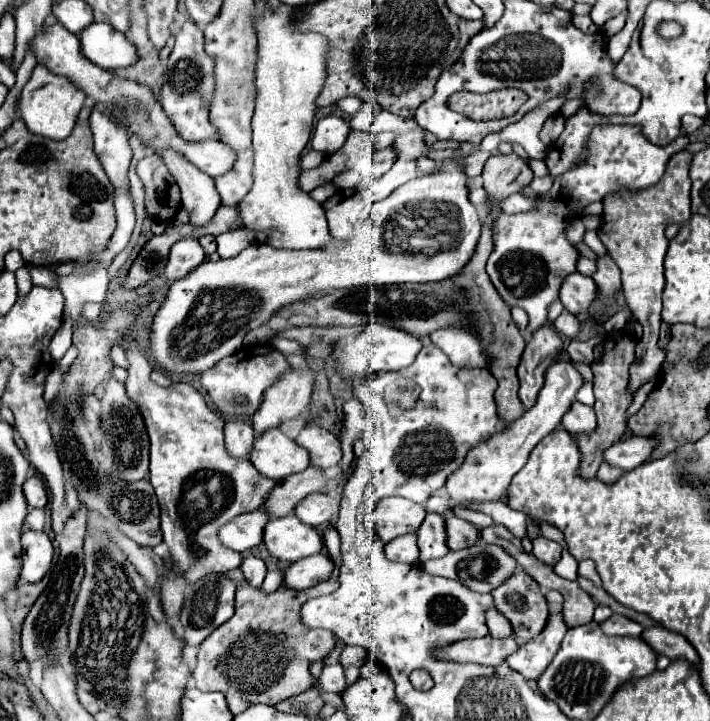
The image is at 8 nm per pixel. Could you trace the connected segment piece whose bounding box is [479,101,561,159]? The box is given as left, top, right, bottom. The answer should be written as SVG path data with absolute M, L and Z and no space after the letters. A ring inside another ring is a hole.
M549 101L549 105L541 105L541 109L527 113L521 121L507 125L499 133L491 133L489 137L485 137L479 145L481 151L492 153L499 149L501 143L509 141L513 145L521 145L531 159L545 159L547 147L539 139L539 131L543 127L545 119L551 117L553 113L557 113L559 109L561 109L561 101Z

